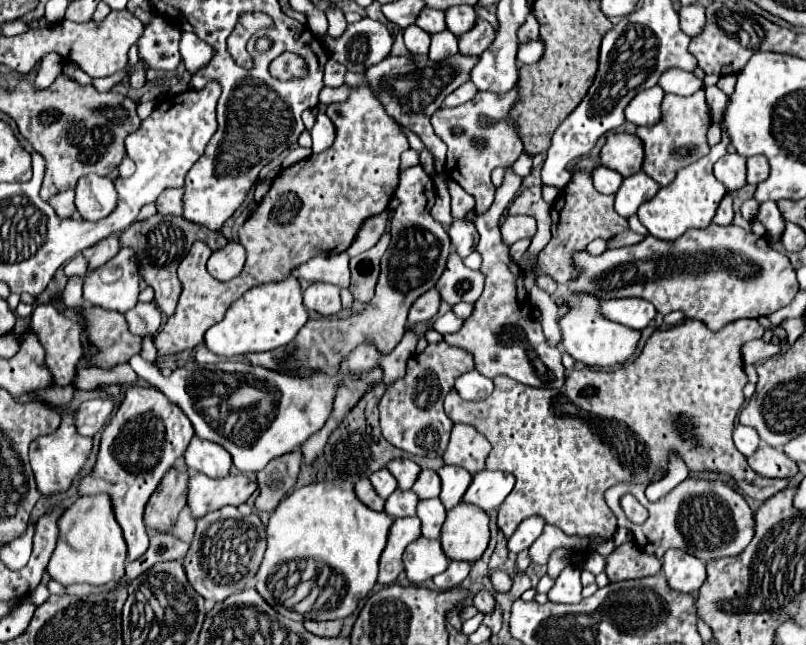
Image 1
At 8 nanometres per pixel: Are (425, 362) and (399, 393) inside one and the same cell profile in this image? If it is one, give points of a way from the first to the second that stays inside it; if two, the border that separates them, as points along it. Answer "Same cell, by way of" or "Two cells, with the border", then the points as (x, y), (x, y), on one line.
Same cell, by way of (410, 381)

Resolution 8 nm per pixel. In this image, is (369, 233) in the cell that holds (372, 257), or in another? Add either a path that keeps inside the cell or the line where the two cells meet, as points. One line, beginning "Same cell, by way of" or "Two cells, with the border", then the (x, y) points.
Two cells, with the border (351, 257), (358, 256), (359, 254), (362, 254), (365, 250), (372, 248), (379, 241), (379, 238), (381, 238), (381, 236), (388, 230)

